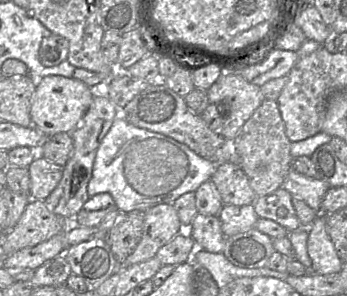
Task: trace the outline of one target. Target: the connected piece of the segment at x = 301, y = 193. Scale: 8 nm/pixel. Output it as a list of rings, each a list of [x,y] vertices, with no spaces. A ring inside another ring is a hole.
[[[291,168],[285,177],[282,188],[294,198],[306,202],[320,214],[322,200],[330,186],[320,179],[308,178]]]

